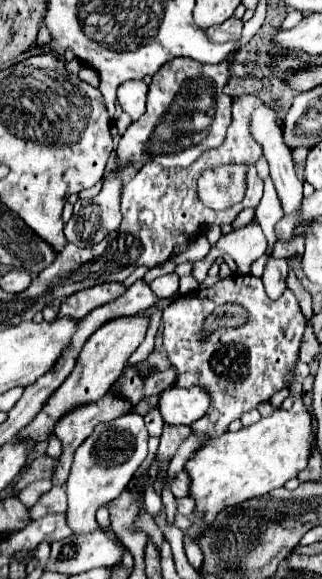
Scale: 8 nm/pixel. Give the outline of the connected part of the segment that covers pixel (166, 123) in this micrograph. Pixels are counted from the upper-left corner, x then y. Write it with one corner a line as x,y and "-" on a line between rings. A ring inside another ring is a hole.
175,58
161,66
149,84
147,112
127,128
117,144
117,170
133,162
159,162
165,168
187,168
205,150
219,146
231,122
231,98
223,94
223,86
231,76
229,68
229,62
211,66
191,58
-
197,112
211,118
211,132
195,132
193,114

